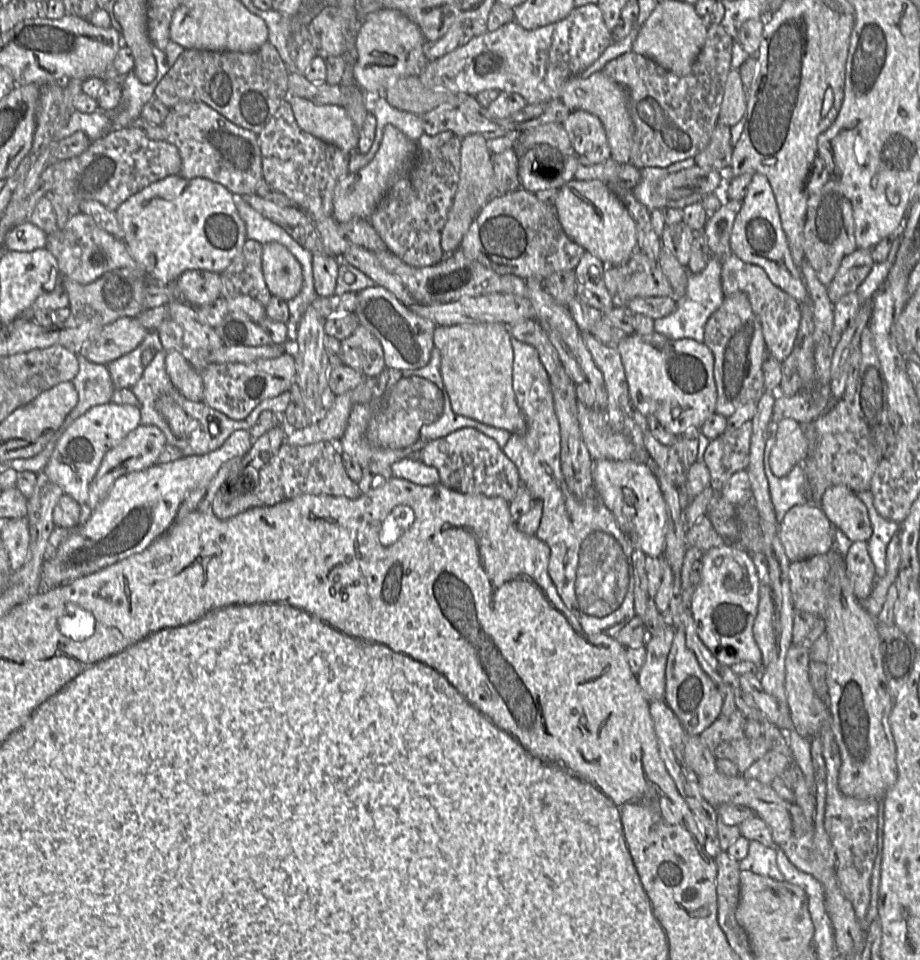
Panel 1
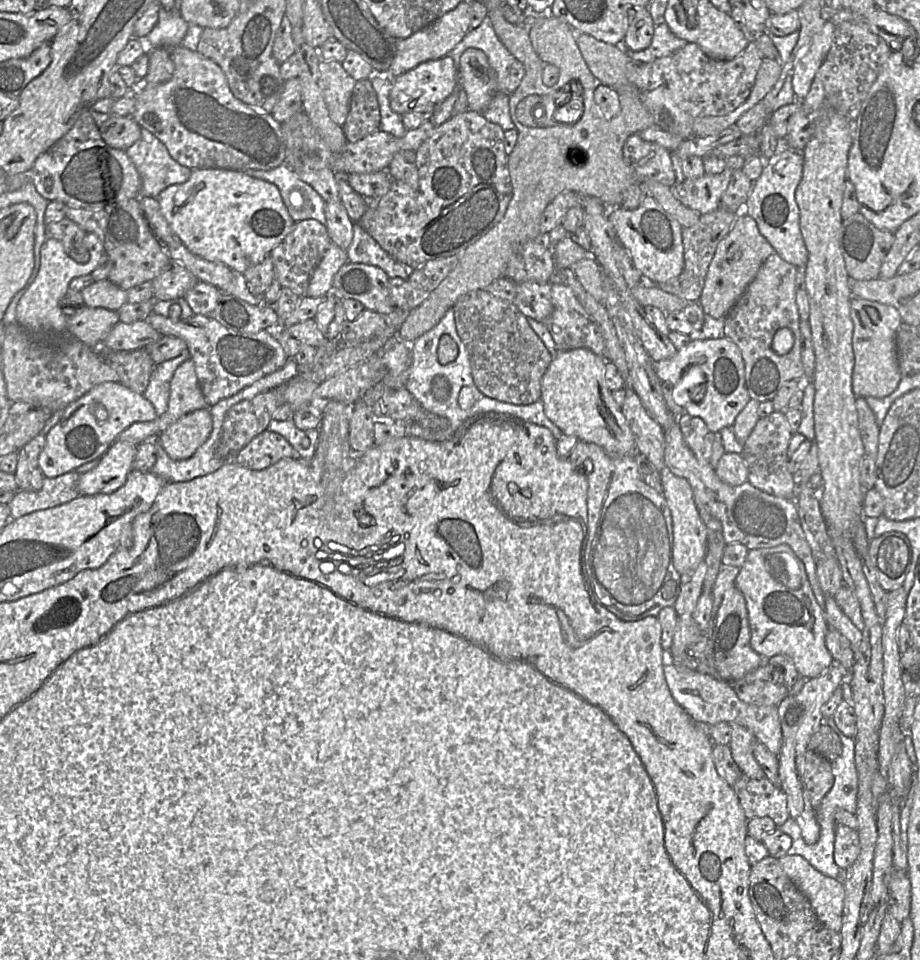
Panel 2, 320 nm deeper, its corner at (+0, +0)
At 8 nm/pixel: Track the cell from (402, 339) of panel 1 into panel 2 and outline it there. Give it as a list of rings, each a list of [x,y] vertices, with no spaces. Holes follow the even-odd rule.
[[[344,264],[332,283],[332,294],[360,302],[364,309],[388,315],[394,308],[390,301],[389,277],[378,267],[363,264]]]

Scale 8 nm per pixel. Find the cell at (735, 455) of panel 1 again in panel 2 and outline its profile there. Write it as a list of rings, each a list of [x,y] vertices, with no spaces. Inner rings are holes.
[[[774,411],[755,425],[749,437],[742,444],[740,455],[748,469],[748,483],[772,496],[786,500],[796,500],[797,485],[794,474],[788,470],[788,447],[793,433],[784,412]]]

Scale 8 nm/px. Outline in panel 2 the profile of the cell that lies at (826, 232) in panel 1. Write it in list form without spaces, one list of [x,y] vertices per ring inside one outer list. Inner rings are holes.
[[[860,213],[843,219],[841,251],[849,278],[859,281],[878,278],[893,242],[893,232],[876,228]]]

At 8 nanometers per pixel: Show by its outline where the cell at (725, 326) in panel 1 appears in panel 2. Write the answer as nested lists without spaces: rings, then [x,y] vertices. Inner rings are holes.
[[[772,254],[724,318],[725,338],[733,341],[742,354],[749,397],[760,403],[771,401],[781,387],[804,376],[802,335],[796,303],[797,271],[796,266]],[[782,328],[792,332],[794,342],[786,354],[778,355],[772,349],[772,341],[775,333]]]

